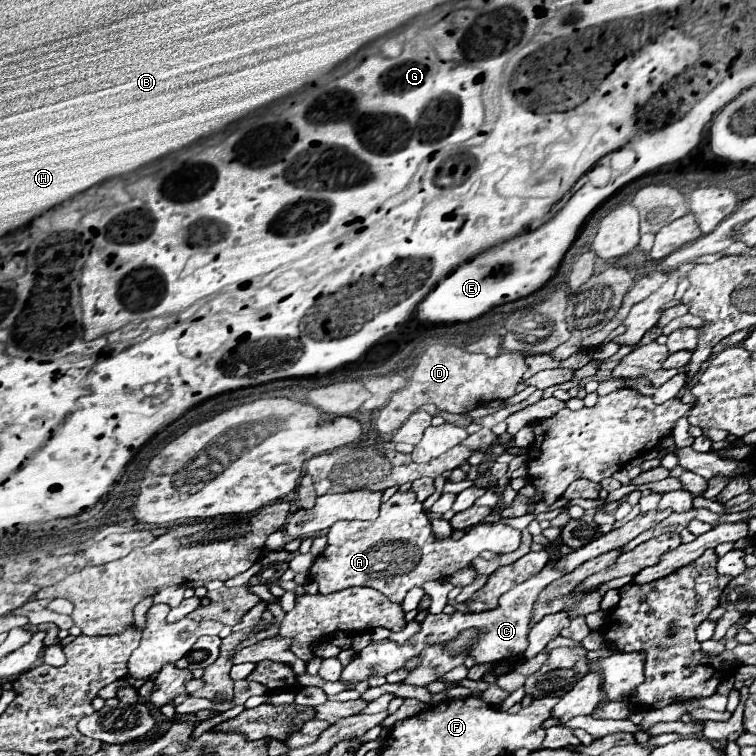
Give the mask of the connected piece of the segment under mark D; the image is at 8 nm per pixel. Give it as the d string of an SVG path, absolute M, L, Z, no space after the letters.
M431 344L417 360L407 386L397 390L389 404L375 414L375 426L383 434L397 432L401 424L407 422L407 418L427 402L451 414L467 414L479 404L507 400L517 394L517 384L521 382L521 376L527 372L527 368L529 366L525 364L525 358L517 352L503 352L495 358L489 358L485 354L471 354L465 348L451 344Z

